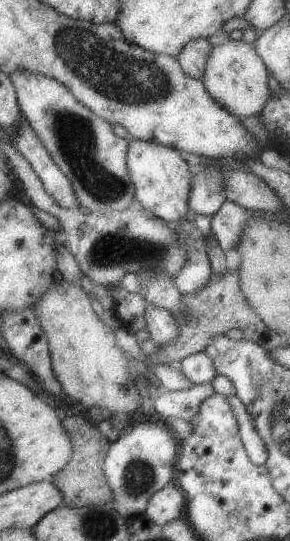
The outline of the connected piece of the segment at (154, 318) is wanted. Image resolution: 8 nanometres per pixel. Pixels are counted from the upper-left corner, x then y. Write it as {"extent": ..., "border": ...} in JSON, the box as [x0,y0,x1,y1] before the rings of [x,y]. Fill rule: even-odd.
{"extent":[145,302,179,345],"border":[[[147,302],[145,321],[147,322],[146,328],[156,344],[165,345],[177,339],[179,328],[175,316],[169,310]]]}

